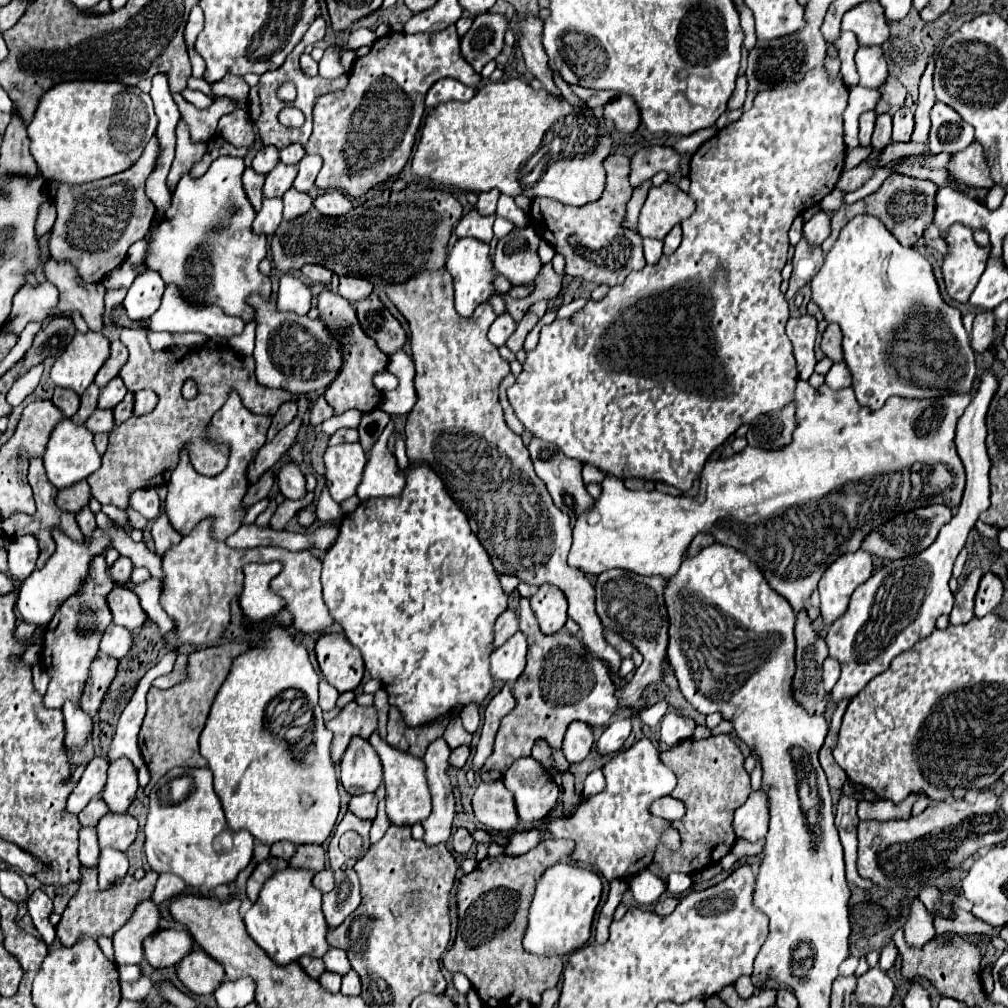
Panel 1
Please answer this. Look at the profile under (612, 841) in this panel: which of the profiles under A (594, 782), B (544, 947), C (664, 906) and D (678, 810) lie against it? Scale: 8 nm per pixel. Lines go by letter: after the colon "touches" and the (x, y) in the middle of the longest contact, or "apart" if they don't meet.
A: touches (604, 785)
B: touches (587, 865)
C: apart
D: touches (657, 815)

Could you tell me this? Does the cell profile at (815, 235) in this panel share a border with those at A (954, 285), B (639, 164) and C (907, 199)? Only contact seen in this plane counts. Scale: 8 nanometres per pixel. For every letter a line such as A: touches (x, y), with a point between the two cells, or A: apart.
A: apart
B: apart
C: touches (829, 229)

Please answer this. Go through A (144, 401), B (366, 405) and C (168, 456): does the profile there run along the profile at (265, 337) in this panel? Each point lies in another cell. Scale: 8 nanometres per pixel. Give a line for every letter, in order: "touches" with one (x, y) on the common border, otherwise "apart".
A: apart
B: touches (337, 344)
C: touches (265, 385)

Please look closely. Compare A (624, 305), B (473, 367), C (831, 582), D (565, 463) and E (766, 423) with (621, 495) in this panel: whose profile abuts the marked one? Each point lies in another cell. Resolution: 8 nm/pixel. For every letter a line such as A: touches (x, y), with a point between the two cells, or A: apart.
A: touches (794, 390)
B: touches (568, 554)
C: touches (832, 562)
D: touches (586, 509)
E: touches (791, 435)

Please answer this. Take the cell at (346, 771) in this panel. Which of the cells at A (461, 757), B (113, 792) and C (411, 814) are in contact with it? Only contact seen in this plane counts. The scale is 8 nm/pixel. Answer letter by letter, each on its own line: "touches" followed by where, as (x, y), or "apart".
A: apart
B: apart
C: touches (379, 759)

